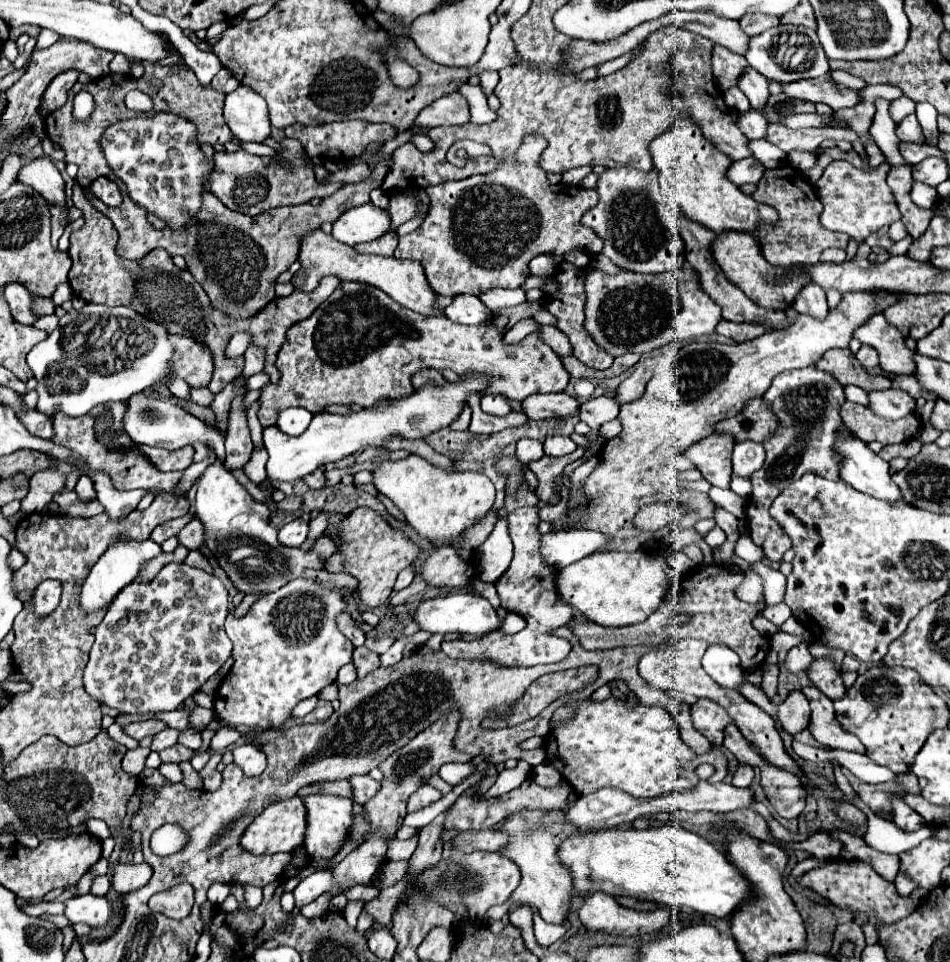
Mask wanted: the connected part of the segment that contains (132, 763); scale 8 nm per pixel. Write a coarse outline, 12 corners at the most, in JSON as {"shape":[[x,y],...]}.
{"shape":[[128,749],[122,759],[124,771],[140,775],[150,749]]}

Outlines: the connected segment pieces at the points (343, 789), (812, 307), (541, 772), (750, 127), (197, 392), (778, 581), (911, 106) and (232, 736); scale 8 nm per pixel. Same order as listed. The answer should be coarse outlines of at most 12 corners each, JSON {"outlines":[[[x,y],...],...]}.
{"outlines":[[[350,781],[314,783],[302,789],[304,795],[324,793],[352,799]],[[812,281],[792,307],[798,313],[824,319],[826,293]],[[548,763],[534,767],[532,779],[542,787],[562,781]],[[746,111],[738,121],[748,139],[766,139],[768,121]],[[190,387],[192,401],[210,407],[214,395],[206,387]],[[764,563],[750,565],[764,579],[768,605],[784,601],[786,577]],[[906,96],[890,102],[889,115],[898,124],[915,112],[916,103]],[[224,727],[212,737],[210,749],[222,751],[236,743],[240,733]]]}

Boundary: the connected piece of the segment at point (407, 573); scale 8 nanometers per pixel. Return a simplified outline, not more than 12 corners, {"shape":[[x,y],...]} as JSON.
{"shape":[[414,565],[402,569],[394,589],[408,587],[416,577]]}

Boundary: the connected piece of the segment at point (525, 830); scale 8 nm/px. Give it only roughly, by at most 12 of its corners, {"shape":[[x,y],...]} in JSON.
{"shape":[[520,811],[502,829],[502,855],[522,881],[504,905],[540,909],[546,923],[570,927],[572,873],[556,853],[576,827],[562,811]]}

